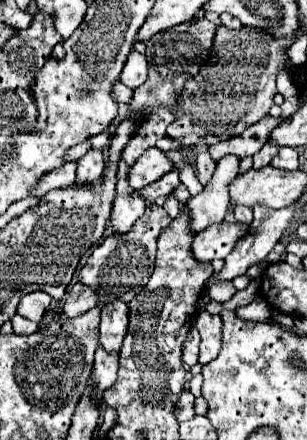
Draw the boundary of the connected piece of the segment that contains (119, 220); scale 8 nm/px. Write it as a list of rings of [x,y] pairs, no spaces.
[[[128,190],[118,192],[110,216],[114,232],[116,234],[128,232],[130,226],[144,214],[144,210],[146,210],[146,202],[142,202],[142,198],[138,198],[136,192],[128,192]]]

